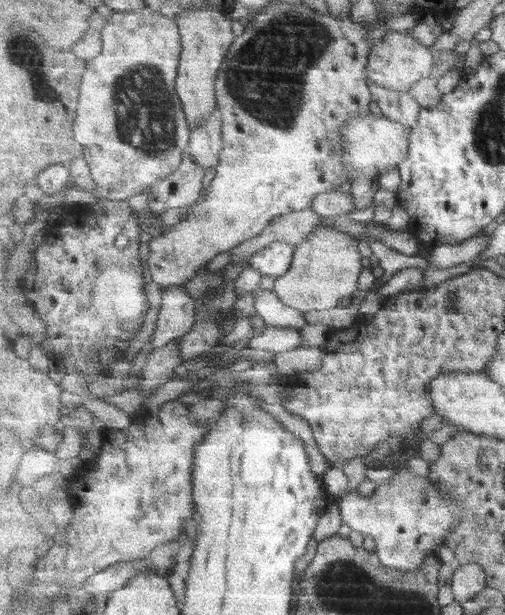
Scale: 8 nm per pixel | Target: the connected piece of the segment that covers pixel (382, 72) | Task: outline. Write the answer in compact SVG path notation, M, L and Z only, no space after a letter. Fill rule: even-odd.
M386 31L381 42L373 46L368 57L368 77L371 82L381 87L397 91L410 91L420 79L432 76L436 66L432 50L423 45L412 33Z

